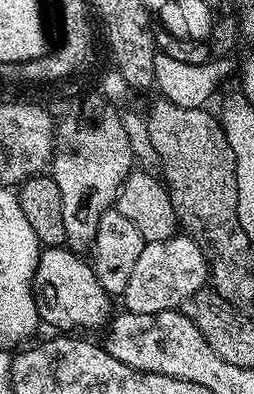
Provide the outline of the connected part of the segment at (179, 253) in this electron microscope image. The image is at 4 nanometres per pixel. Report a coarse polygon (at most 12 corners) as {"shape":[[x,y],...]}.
{"shape":[[179,232],[144,245],[121,302],[177,310],[208,282],[206,253]]}

